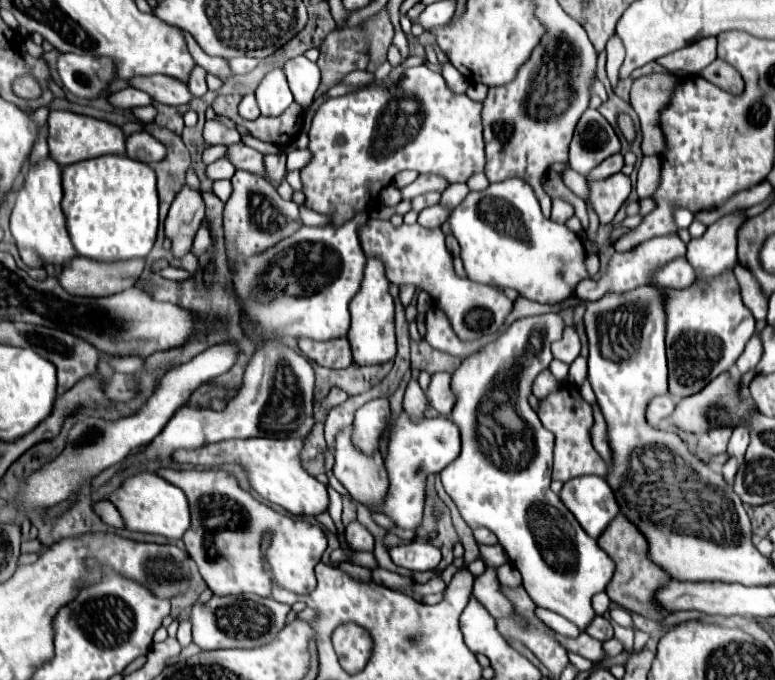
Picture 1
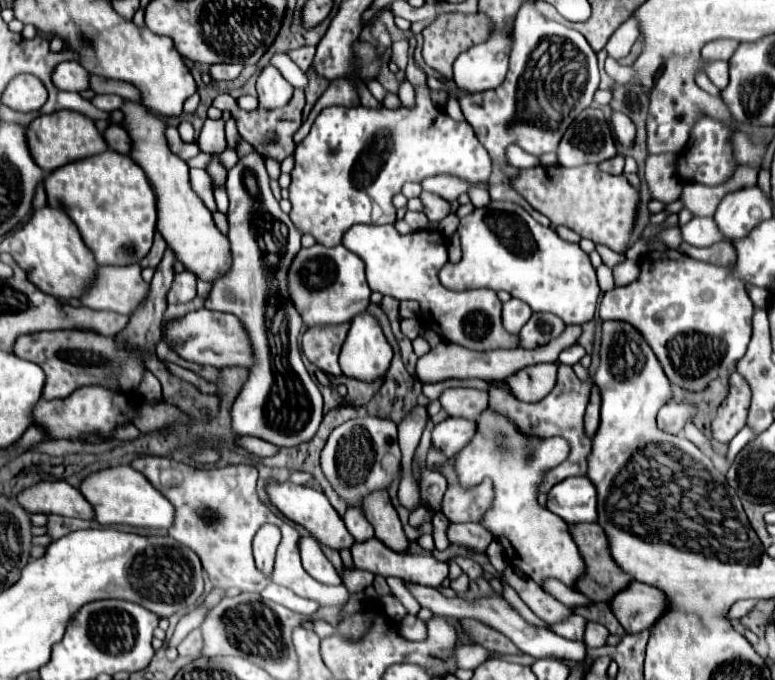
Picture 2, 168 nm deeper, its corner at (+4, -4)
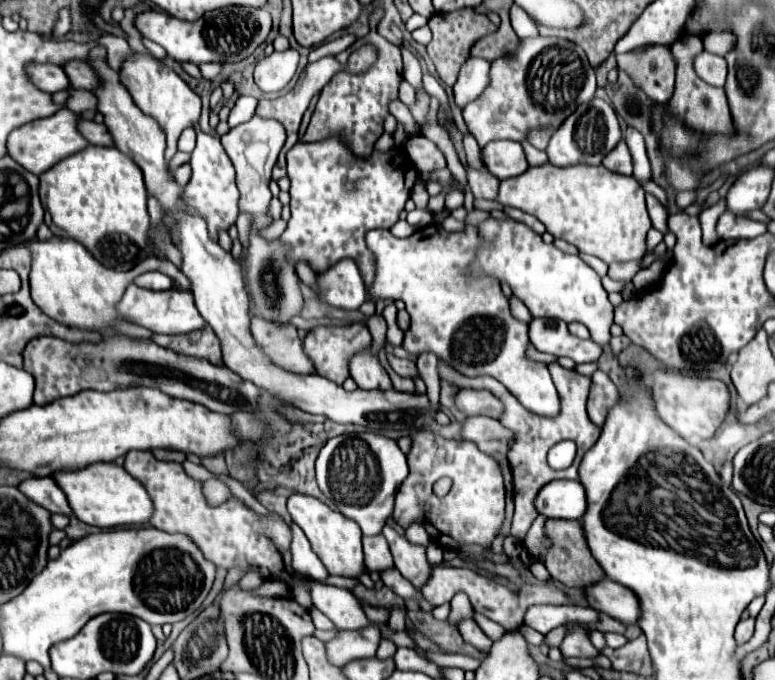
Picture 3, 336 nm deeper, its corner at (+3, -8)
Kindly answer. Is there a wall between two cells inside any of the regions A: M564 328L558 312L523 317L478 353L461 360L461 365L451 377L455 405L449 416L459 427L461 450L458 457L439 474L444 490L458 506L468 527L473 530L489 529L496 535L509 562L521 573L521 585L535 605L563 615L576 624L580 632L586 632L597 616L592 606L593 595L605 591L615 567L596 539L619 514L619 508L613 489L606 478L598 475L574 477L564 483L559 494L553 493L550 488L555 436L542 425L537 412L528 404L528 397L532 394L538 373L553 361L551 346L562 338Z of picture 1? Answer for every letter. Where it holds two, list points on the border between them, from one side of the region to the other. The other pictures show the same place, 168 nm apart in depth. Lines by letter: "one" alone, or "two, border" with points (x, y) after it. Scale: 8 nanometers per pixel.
A: two, border (559, 494), (558, 496), (562, 504), (573, 515), (577, 523), (589, 536), (595, 539)

